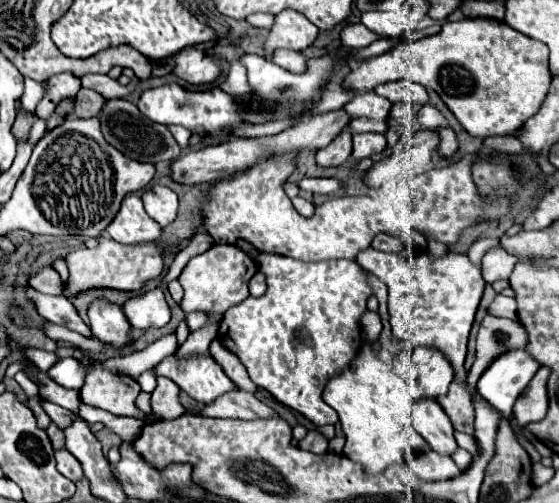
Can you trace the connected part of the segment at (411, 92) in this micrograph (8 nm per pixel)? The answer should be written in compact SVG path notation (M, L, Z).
M394 81L394 83L384 83L384 85L378 85L374 89L378 95L390 99L392 103L398 103L398 101L408 101L412 103L414 107L422 107L424 103L428 103L428 93L422 85L414 83L414 81Z

